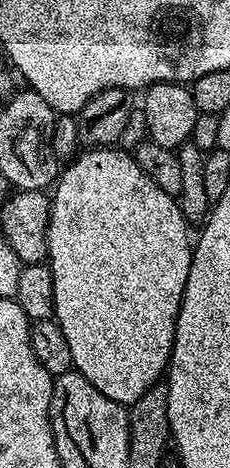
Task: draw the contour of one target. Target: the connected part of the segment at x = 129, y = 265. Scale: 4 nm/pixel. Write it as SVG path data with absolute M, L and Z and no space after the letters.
M117 146L108 148L86 147L78 151L72 160L68 161L60 169L55 181L55 187L51 192L49 206L49 250L47 263L53 281L55 282L55 306L53 314L57 325L63 330L63 338L67 338L67 347L71 350L71 362L74 369L99 390L99 394L107 394L115 402L132 406L136 400L143 398L147 390L151 390L153 384L158 383L166 375L169 366L169 355L173 349L175 338L175 322L181 305L181 295L187 286L187 274L191 266L193 250L191 247L190 225L181 212L181 205L174 197L168 196L139 166L136 155L122 150Z

